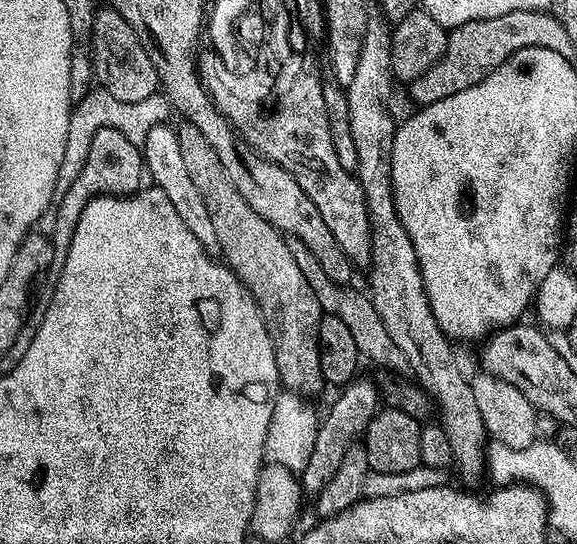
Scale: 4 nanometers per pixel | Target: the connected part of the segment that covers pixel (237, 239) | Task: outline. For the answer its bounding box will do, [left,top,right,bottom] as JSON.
[177,121,325,397]

